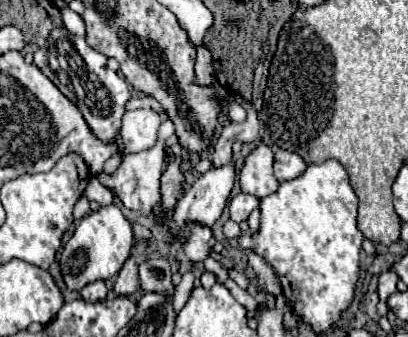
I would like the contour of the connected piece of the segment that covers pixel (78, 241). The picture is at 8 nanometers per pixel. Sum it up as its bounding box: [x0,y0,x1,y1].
[60,206,134,290]

